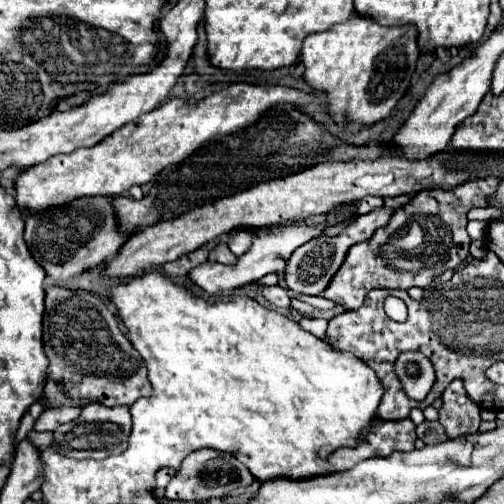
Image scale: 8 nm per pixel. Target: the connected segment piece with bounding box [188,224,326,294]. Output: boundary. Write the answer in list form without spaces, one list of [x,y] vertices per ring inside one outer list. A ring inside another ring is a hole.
[[[282,224],[282,226],[278,226],[278,230],[272,232],[272,234],[256,234],[256,236],[254,236],[254,242],[252,242],[252,246],[250,246],[250,250],[248,250],[244,256],[238,258],[236,266],[224,266],[224,264],[204,262],[204,264],[192,268],[192,270],[188,272],[188,278],[190,278],[196,286],[200,286],[204,292],[208,292],[208,294],[226,292],[226,290],[236,290],[236,288],[240,288],[240,286],[244,286],[244,284],[250,284],[250,282],[254,282],[254,280],[260,280],[262,276],[266,276],[266,274],[270,274],[270,272],[282,272],[284,266],[286,266],[286,262],[288,262],[288,258],[290,258],[290,254],[292,254],[298,246],[306,244],[308,240],[316,238],[316,236],[320,236],[320,232],[322,232],[324,228],[326,228],[326,226],[300,226],[300,228],[292,228],[292,226]]]

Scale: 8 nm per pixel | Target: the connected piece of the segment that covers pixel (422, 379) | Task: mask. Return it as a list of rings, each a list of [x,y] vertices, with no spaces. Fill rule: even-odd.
[[[404,352],[398,356],[396,364],[396,374],[402,382],[402,388],[409,398],[416,401],[422,401],[432,388],[434,382],[434,368],[430,364],[430,360],[420,354],[420,352]],[[406,364],[416,364],[418,366],[418,374],[408,374]]]

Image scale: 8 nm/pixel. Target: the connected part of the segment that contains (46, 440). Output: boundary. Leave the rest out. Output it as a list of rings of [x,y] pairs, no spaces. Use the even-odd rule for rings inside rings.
[[[32,430],[29,432],[27,438],[37,447],[48,447],[53,442],[53,432],[37,432]]]

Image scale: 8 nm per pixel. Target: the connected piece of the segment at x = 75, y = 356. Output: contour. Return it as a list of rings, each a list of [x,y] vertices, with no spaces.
[[[50,286],[46,290],[42,340],[50,360],[42,394],[48,406],[86,406],[92,402],[104,406],[130,406],[138,398],[152,394],[144,358],[118,330],[116,318],[106,308],[106,302],[92,292],[72,292]]]

